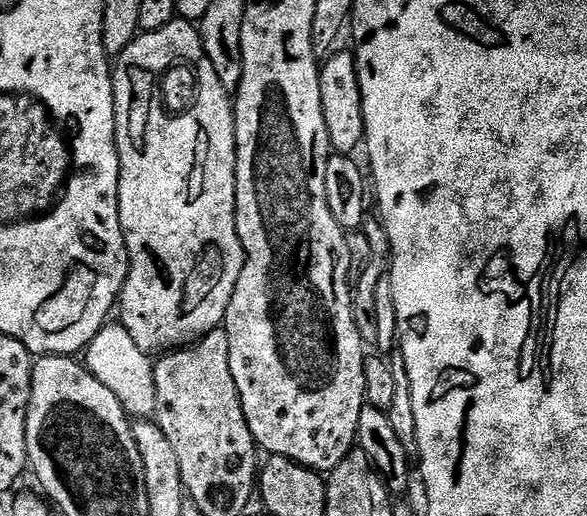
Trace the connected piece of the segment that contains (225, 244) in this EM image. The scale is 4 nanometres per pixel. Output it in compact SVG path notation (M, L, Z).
M176 17L169 25L165 25L165 29L144 31L136 35L135 40L114 60L113 82L115 148L119 154L119 216L127 252L131 254L131 268L123 291L119 294L117 315L129 337L137 341L142 351L170 353L199 342L226 320L233 289L237 289L237 277L241 277L241 269L245 265L247 255L243 252L235 220L235 108L232 96L217 77L217 69L213 69L213 61L209 61L205 53L200 28L182 17Z

